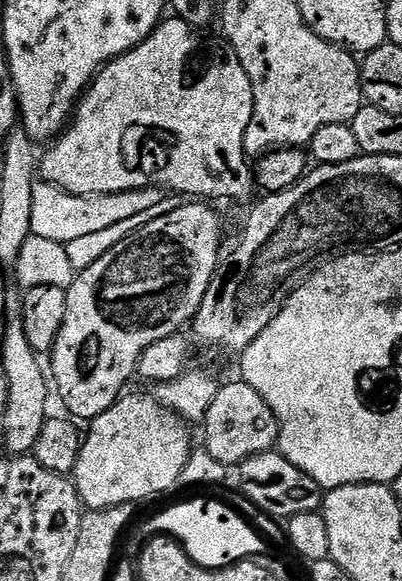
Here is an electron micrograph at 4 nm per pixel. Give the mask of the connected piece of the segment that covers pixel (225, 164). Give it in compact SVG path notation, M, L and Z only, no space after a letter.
M167 17L160 22L146 41L137 45L129 53L125 53L114 61L109 62L92 79L90 87L84 92L82 98L76 104L72 121L62 135L54 142L51 155L42 156L41 175L44 180L56 183L63 191L74 195L108 195L109 193L121 193L122 191L136 191L146 187L161 187L183 193L185 197L198 197L203 201L215 199L247 199L257 191L256 176L253 174L252 164L243 142L245 141L245 129L249 129L249 121L253 117L253 85L249 81L249 73L241 65L237 53L226 42L214 43L206 39L190 23L178 17Z

